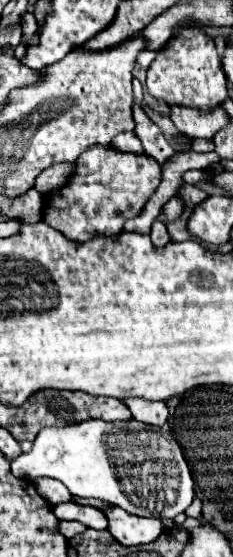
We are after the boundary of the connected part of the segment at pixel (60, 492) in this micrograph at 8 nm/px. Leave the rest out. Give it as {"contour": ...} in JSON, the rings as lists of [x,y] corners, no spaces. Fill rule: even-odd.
{"contour":[[[40,477],[40,479],[34,481],[34,485],[36,485],[36,491],[46,501],[50,501],[52,505],[58,505],[58,503],[64,503],[64,501],[72,499],[68,489],[60,481],[54,481],[54,479],[48,479],[48,477]]]}

